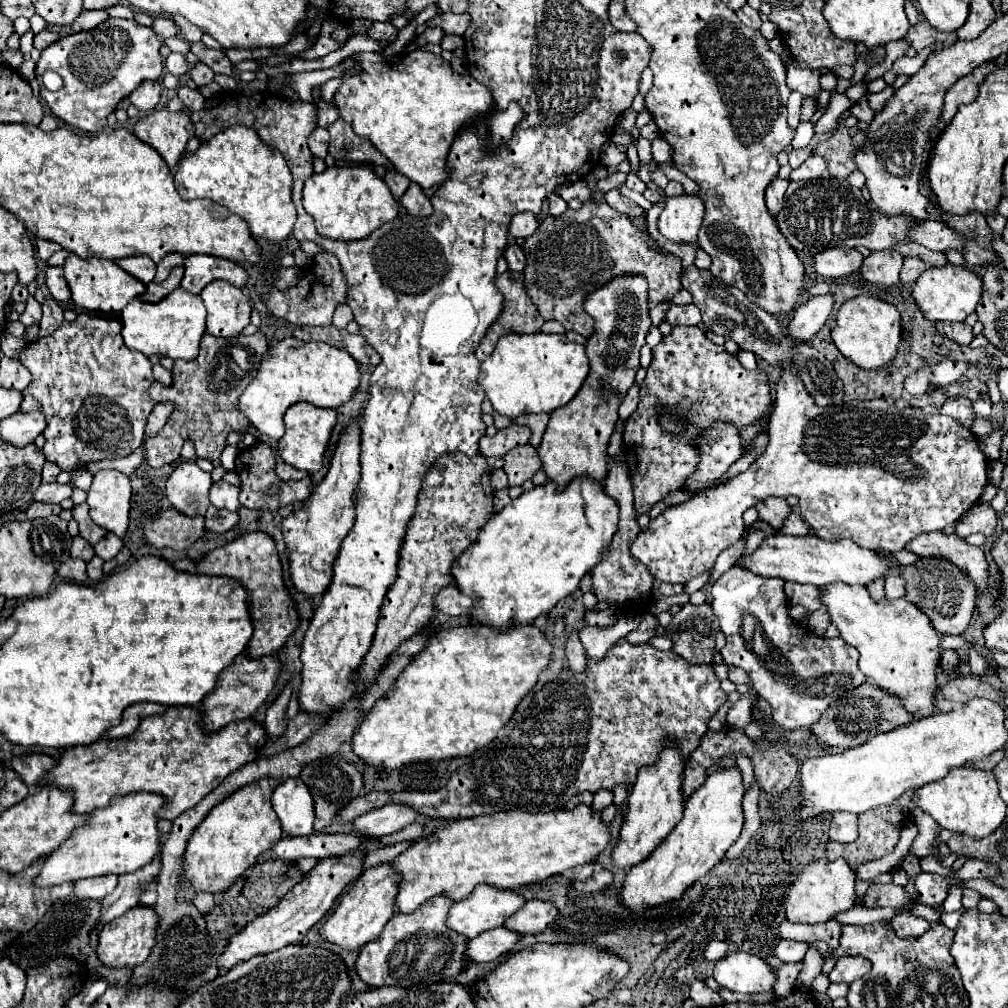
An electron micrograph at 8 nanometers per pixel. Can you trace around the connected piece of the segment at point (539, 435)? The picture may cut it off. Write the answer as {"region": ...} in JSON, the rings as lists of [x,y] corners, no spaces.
{"region":[[[547,413],[525,414],[519,416],[519,418],[513,419],[513,423],[529,426],[532,431],[531,438],[529,438],[529,444],[531,444],[533,448],[537,448],[537,446],[541,444],[549,419],[550,415]]]}

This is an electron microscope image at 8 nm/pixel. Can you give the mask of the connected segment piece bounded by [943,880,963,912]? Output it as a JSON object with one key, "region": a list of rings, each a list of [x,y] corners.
{"region":[[[955,880],[953,890],[949,892],[947,900],[943,902],[943,910],[945,910],[945,912],[955,912],[955,910],[961,908],[961,892],[963,892],[963,890],[957,886],[957,880]]]}

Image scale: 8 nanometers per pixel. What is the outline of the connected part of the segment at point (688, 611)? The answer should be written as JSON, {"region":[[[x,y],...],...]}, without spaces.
{"region":[[[687,602],[671,620],[671,624],[665,628],[665,636],[669,636],[673,644],[673,652],[679,652],[687,662],[691,664],[711,664],[713,654],[715,654],[715,636],[719,632],[717,616],[713,616],[713,608],[709,602],[695,606]]]}

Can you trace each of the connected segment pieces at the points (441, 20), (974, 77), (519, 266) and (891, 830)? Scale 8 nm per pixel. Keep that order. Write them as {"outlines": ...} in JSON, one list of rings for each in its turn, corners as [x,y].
{"outlines":[[[[443,14],[443,16],[437,16],[433,20],[427,22],[429,26],[441,26],[445,30],[445,34],[457,34],[457,36],[463,36],[465,30],[469,28],[469,14]]],[[[995,60],[975,68],[973,72],[969,72],[967,76],[963,76],[961,80],[957,80],[953,84],[953,88],[945,94],[945,108],[943,108],[943,116],[941,116],[941,120],[945,124],[949,124],[953,120],[953,116],[961,104],[971,104],[977,98],[981,82],[985,80],[985,76],[989,72],[993,72],[993,68],[995,68]]],[[[511,244],[507,246],[505,250],[505,258],[507,258],[507,264],[509,264],[509,270],[515,270],[515,272],[521,272],[525,268],[525,252],[519,244]]],[[[905,792],[903,796],[899,796],[893,804],[887,804],[887,806],[881,806],[881,808],[875,808],[875,810],[869,810],[869,812],[863,812],[859,816],[859,838],[853,842],[853,844],[837,844],[837,842],[829,842],[827,846],[827,856],[829,860],[835,860],[835,858],[845,858],[849,862],[849,866],[853,870],[857,870],[861,864],[869,862],[869,860],[877,860],[877,858],[883,858],[887,856],[889,852],[893,852],[893,848],[897,846],[899,842],[899,822],[901,818],[905,818],[909,812],[911,812],[911,796],[913,792]]]]}

